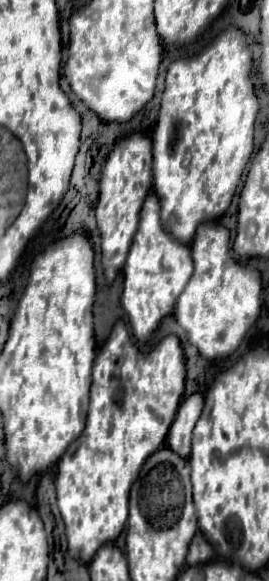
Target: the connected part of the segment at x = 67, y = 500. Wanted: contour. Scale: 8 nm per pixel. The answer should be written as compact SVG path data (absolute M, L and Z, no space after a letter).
M119 320L95 358L91 402L89 402L85 430L75 442L69 444L69 448L57 462L57 476L55 476L57 506L65 522L69 554L73 558L91 562L93 554L105 542L113 542L123 530L127 522L127 502L133 478L137 478L137 470L141 470L145 458L149 458L149 454L153 454L157 448L165 444L165 436L181 402L183 390L185 390L185 360L179 338L169 334L161 338L159 344L153 346L153 350L141 352L131 342L125 324Z

